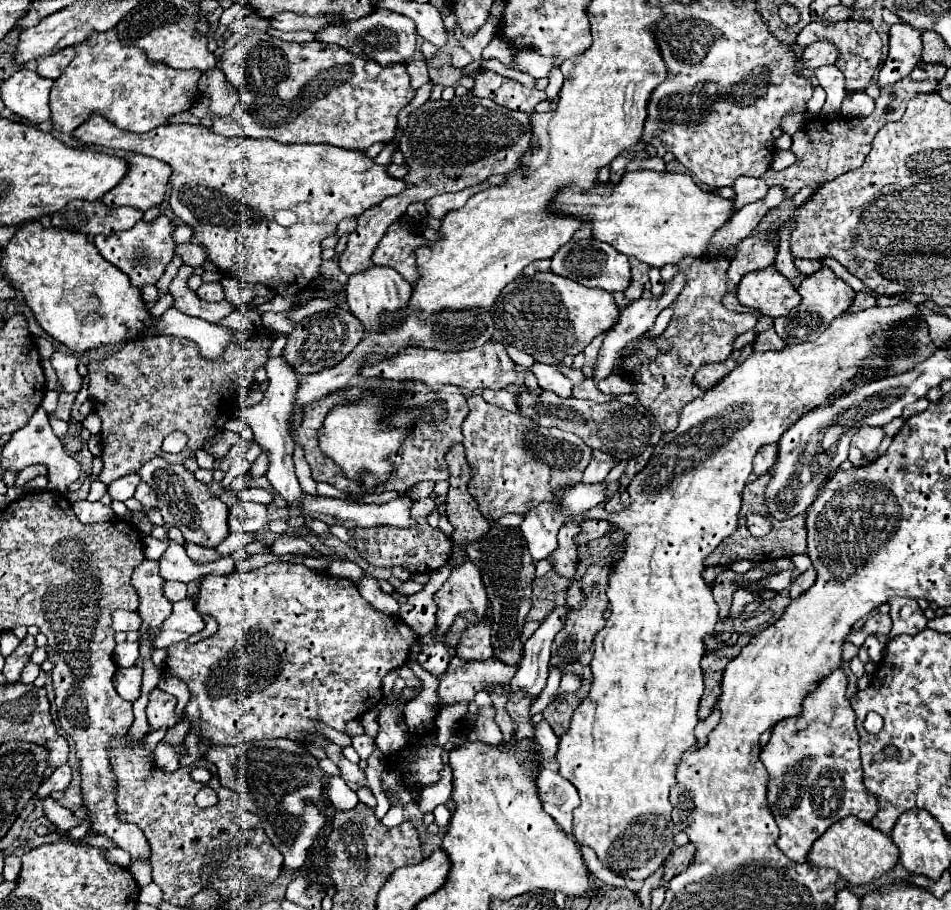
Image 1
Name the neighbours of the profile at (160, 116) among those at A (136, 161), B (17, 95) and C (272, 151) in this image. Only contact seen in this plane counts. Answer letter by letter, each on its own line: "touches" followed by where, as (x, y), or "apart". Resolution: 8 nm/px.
A: apart
B: touches (49, 100)
C: touches (116, 125)

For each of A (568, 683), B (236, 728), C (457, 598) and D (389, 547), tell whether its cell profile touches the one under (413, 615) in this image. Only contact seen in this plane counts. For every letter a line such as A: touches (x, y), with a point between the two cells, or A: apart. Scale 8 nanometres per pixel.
A: apart
B: touches (409, 626)
C: touches (434, 599)
D: touches (439, 568)

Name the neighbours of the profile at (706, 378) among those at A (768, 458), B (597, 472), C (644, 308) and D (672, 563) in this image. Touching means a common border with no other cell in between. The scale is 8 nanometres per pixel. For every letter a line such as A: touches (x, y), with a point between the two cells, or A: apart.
A: apart
B: apart
C: apart
D: touches (730, 371)

